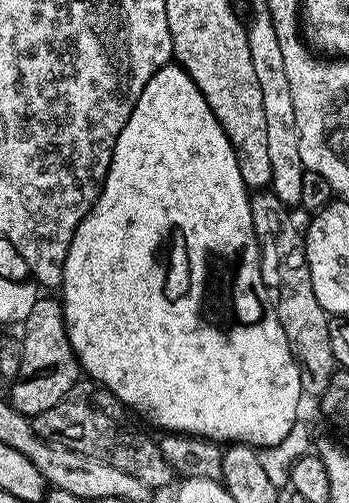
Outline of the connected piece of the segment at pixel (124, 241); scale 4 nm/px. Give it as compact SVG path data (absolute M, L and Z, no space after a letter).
M168 65L153 73L145 89L141 89L141 97L137 97L137 105L129 121L125 121L125 129L121 129L117 137L115 152L107 176L103 179L102 188L76 225L71 244L67 246L61 284L61 323L64 328L67 326L71 351L79 358L84 373L93 382L100 383L113 398L120 399L129 410L151 419L153 426L160 427L161 430L167 431L166 433L186 433L188 436L204 441L211 440L220 445L244 443L254 449L262 449L285 440L295 421L300 418L299 398L304 398L305 381L285 337L285 329L281 329L281 321L277 321L274 310L265 306L257 290L263 286L259 243L253 233L249 188L243 183L239 160L235 148L231 146L229 137L209 109L205 97L183 68Z

